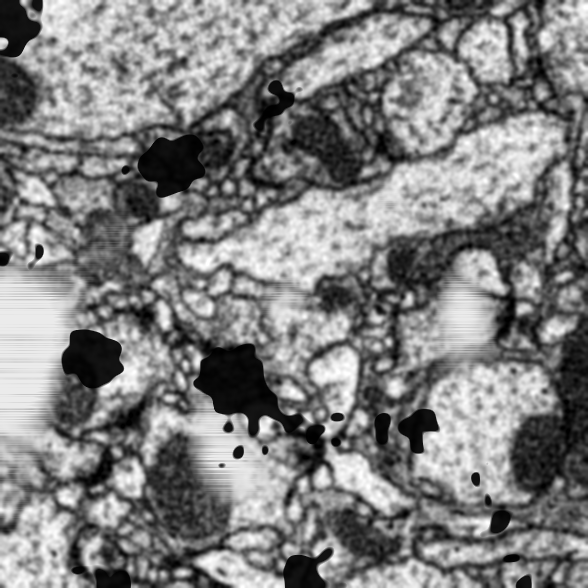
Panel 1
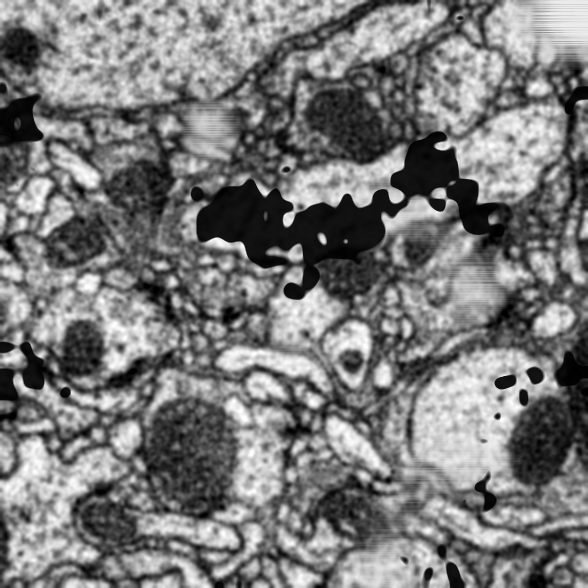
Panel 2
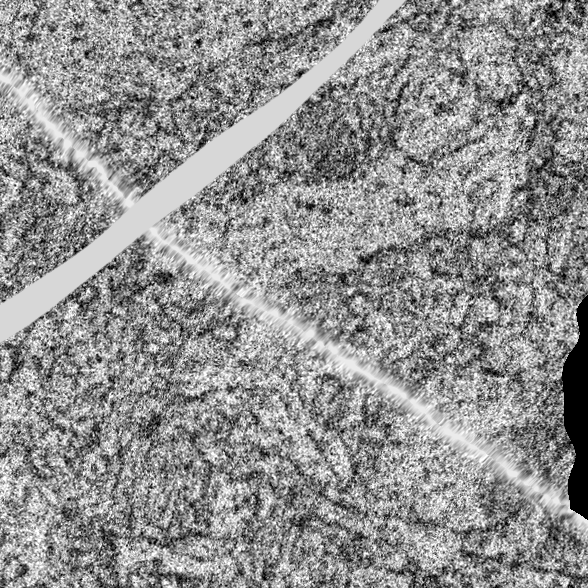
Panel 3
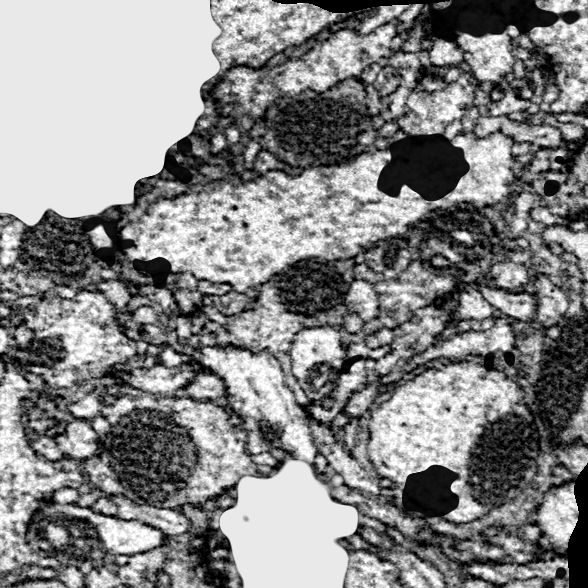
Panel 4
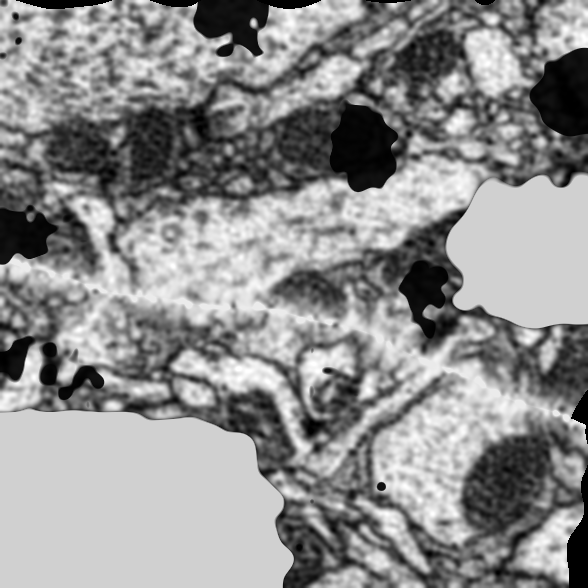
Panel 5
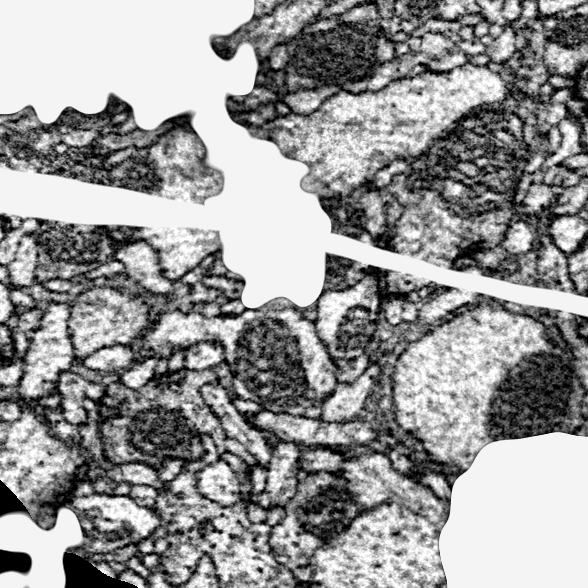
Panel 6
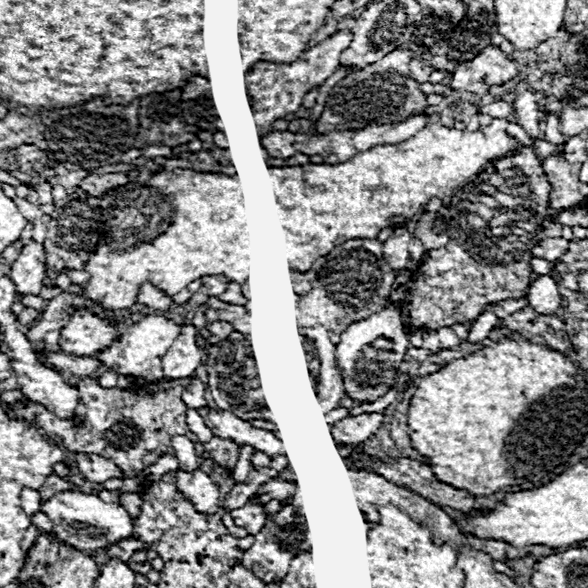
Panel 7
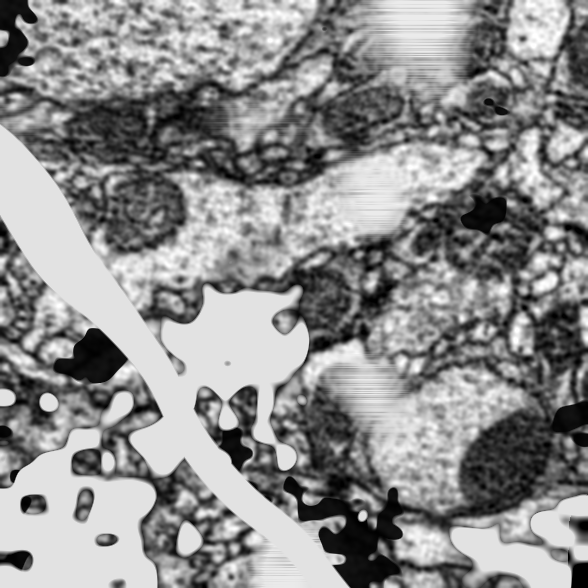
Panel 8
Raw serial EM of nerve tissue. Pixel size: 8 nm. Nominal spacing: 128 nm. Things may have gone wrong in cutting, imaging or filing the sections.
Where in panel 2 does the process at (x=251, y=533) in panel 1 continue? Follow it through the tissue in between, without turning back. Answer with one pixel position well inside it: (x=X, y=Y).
(x=233, y=513)

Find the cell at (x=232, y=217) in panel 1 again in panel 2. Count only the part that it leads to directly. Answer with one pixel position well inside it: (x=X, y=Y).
(x=210, y=188)

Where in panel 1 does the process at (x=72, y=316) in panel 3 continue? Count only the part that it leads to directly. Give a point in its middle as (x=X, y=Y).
(x=94, y=297)

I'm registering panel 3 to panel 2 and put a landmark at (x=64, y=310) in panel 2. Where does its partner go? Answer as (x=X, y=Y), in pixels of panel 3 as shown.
(x=48, y=339)

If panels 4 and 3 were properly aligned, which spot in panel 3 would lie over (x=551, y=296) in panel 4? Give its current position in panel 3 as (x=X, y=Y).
(x=558, y=316)

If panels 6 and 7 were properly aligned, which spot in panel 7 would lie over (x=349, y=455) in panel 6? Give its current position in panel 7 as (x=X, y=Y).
(x=373, y=473)

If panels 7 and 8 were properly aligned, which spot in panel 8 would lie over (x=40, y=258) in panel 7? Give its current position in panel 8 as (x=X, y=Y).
(x=9, y=282)

